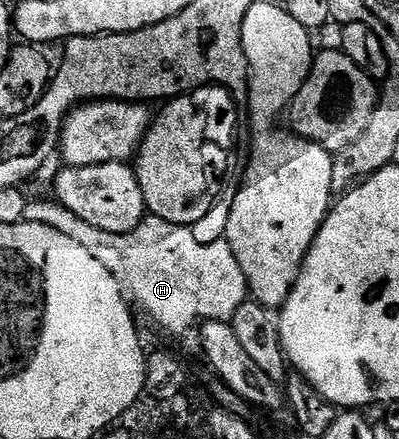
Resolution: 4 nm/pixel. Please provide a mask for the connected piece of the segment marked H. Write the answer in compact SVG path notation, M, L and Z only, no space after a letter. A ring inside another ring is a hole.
M49 199L32 201L24 219L52 226L52 230L60 230L60 234L80 242L116 278L125 299L131 305L139 304L166 332L186 332L194 323L208 320L233 321L236 310L248 298L246 275L225 239L201 244L189 227L151 215L130 232L112 234L88 226L84 218L76 218L57 199Z

